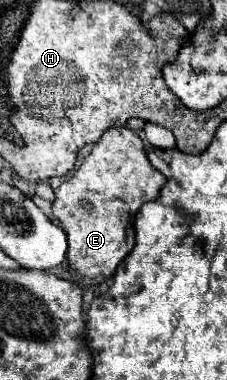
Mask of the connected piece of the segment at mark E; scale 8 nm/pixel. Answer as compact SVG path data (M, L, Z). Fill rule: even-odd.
M115 127L101 135L79 165L49 183L55 191L53 215L69 239L67 259L71 269L81 277L107 279L135 245L135 213L141 205L159 197L167 179L147 161L139 135L127 127Z

